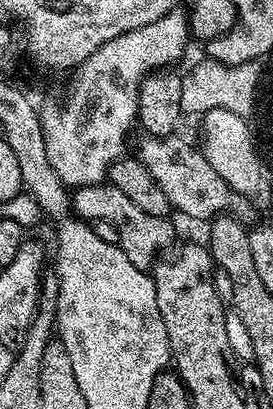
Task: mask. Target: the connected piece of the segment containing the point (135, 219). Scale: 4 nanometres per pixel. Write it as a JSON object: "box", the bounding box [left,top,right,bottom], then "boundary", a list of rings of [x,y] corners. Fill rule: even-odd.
{"box":[73,182,175,271],"boundary":[[[110,182],[78,187],[73,194],[74,213],[87,222],[106,221],[115,225],[118,245],[137,268],[148,271],[158,254],[168,251],[175,238],[175,228],[166,217],[152,216],[144,212],[125,192]]]}

